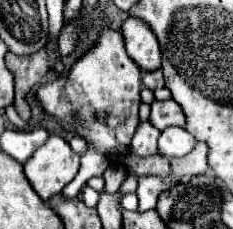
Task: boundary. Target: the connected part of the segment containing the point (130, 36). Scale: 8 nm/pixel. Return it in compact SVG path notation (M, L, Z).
M129 16L121 26L127 54L141 70L157 70L161 68L161 52L159 42L149 24L145 24L141 18Z

